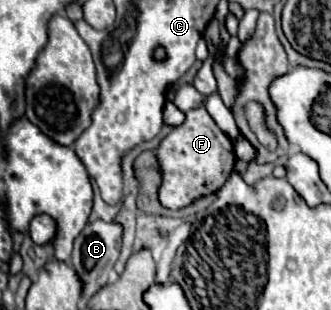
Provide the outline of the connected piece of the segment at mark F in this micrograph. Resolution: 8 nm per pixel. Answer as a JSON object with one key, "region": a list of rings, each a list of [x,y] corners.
{"region":[[[203,101],[203,105],[199,105],[199,107],[195,107],[195,109],[189,109],[189,111],[185,113],[183,125],[179,125],[177,129],[173,129],[173,131],[161,141],[161,145],[155,149],[155,157],[157,157],[159,171],[161,171],[159,201],[161,201],[161,205],[167,207],[167,209],[181,209],[181,207],[187,207],[189,203],[193,203],[193,201],[199,199],[199,197],[205,197],[205,195],[215,193],[217,189],[223,187],[223,183],[227,181],[227,177],[231,175],[233,165],[235,165],[235,153],[233,153],[231,139],[215,125],[213,117],[211,117],[211,115],[207,113],[207,109],[205,109],[205,101]]]}

